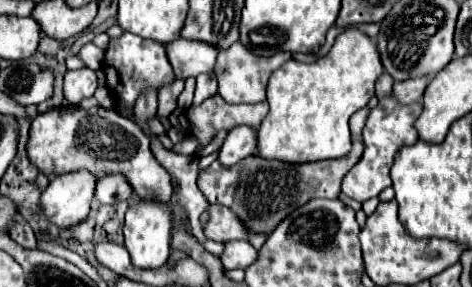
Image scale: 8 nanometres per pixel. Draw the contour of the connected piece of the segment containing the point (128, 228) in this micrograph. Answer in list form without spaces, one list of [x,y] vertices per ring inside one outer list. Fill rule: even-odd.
[[[141,198],[139,204],[129,206],[125,214],[125,248],[131,254],[131,260],[137,268],[161,268],[171,254],[171,208],[165,202]]]

